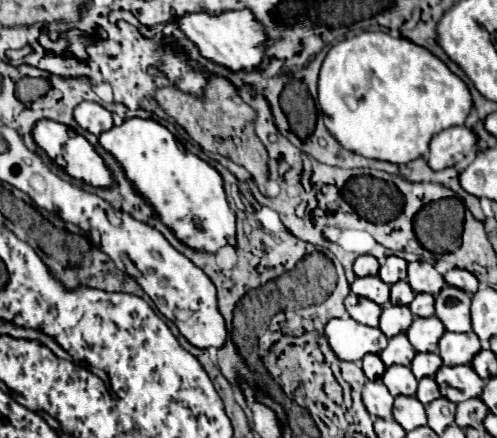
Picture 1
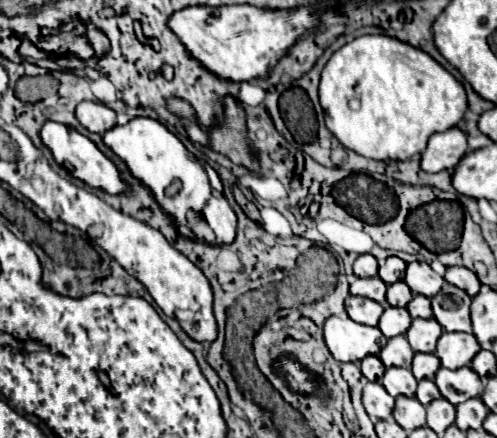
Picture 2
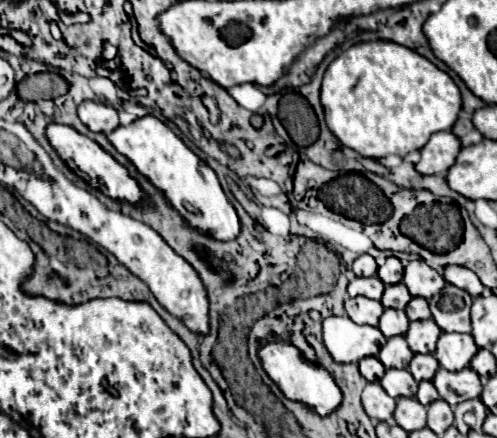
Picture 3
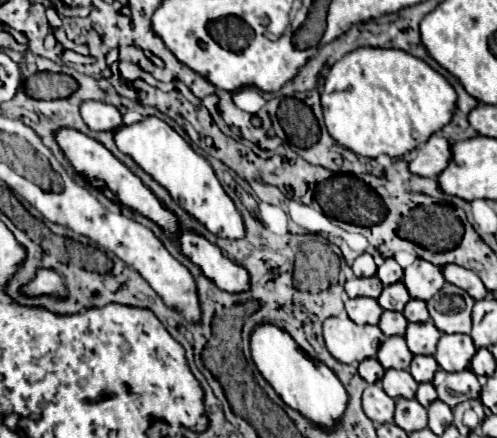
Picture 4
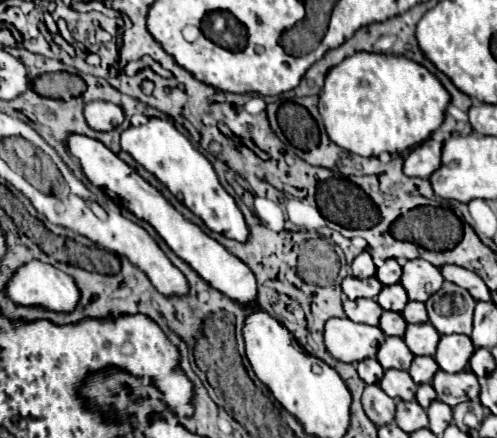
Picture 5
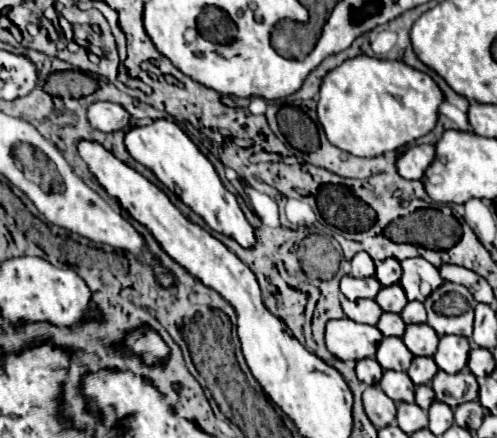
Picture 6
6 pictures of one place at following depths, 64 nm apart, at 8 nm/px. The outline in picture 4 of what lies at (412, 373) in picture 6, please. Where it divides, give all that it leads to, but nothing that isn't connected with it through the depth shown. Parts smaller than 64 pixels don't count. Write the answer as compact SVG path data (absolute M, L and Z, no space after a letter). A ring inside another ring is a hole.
M414 356L410 364L410 374L416 382L432 382L436 370L438 362L434 360L434 356Z

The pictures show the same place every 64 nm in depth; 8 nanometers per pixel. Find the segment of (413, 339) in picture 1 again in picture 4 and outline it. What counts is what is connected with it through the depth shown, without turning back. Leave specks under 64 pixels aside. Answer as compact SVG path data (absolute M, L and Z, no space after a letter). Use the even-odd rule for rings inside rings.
M428 320L424 324L408 324L404 338L406 338L408 348L410 348L412 354L432 356L436 352L440 332L436 332L436 326Z

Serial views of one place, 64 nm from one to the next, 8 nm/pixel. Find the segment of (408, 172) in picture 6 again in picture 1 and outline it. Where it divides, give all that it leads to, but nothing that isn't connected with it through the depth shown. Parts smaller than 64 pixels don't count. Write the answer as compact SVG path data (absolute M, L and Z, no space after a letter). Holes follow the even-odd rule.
M452 126L432 138L426 162L432 170L458 166L472 154L474 144L476 144L476 136L472 134L470 128Z

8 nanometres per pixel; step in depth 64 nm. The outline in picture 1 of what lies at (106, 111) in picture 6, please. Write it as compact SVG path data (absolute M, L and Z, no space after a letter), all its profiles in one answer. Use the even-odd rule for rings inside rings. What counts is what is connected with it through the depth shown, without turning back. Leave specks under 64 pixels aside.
M82 102L74 110L74 120L88 132L100 136L102 132L110 130L114 126L112 112L108 112L104 106L96 102Z

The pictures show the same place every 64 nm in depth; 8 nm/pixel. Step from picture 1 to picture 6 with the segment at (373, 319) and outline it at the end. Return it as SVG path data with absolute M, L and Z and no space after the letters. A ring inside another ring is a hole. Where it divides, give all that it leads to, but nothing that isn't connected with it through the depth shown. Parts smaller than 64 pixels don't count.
M342 296L340 302L342 302L344 314L350 320L354 320L354 322L376 324L378 318L380 318L380 314L382 314L382 308L374 300L356 300L356 302L350 302L346 296Z

